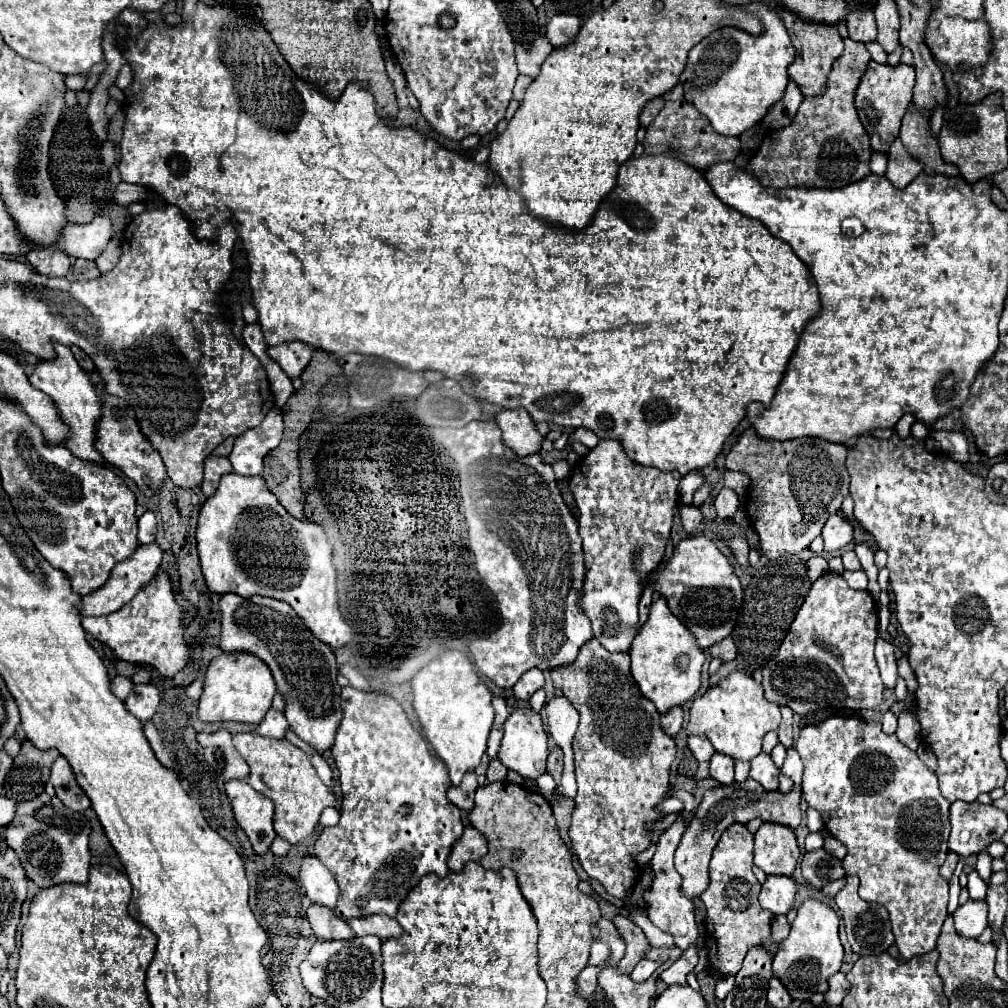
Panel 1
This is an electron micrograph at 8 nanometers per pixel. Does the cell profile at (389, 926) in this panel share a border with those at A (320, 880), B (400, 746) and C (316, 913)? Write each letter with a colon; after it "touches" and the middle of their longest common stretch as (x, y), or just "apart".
A: apart
B: touches (372, 914)
C: touches (351, 927)

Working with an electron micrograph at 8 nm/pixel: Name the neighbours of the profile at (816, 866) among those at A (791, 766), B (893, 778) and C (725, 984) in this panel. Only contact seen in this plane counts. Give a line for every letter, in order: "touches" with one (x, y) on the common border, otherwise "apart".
A: apart
B: touches (843, 867)
C: apart

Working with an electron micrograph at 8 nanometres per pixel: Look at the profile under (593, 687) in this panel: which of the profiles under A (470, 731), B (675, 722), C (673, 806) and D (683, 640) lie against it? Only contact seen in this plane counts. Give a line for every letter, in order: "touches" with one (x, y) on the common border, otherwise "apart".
A: apart
B: touches (663, 729)
C: touches (659, 804)
D: touches (638, 686)

